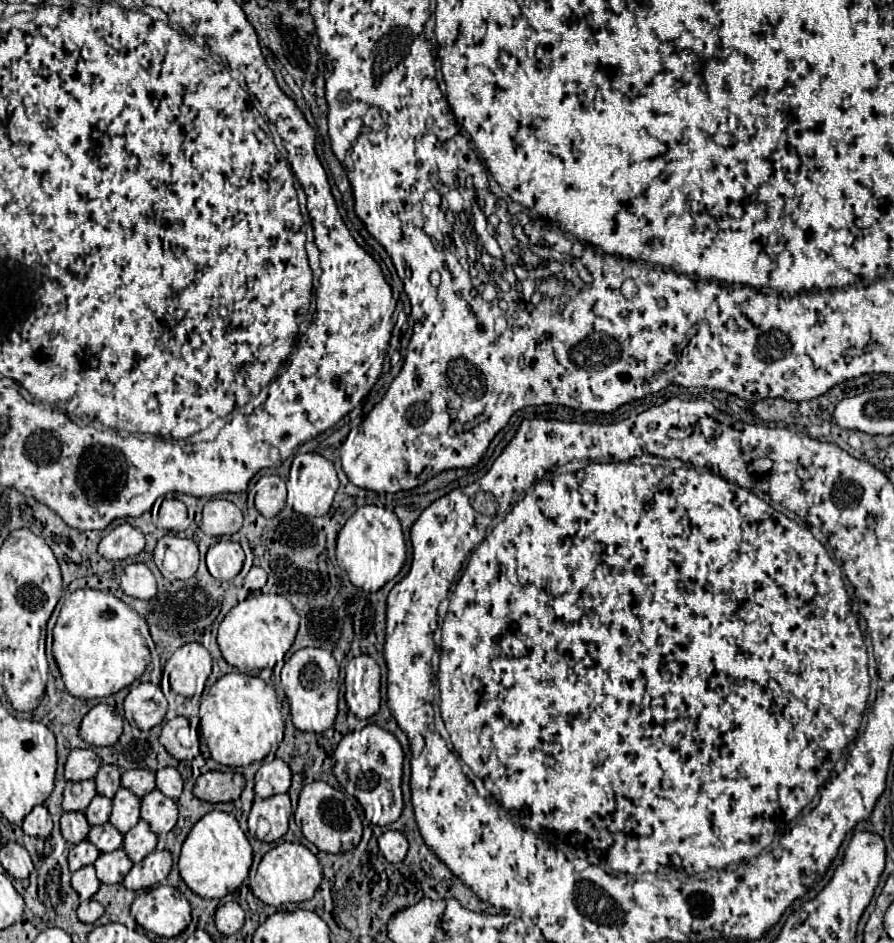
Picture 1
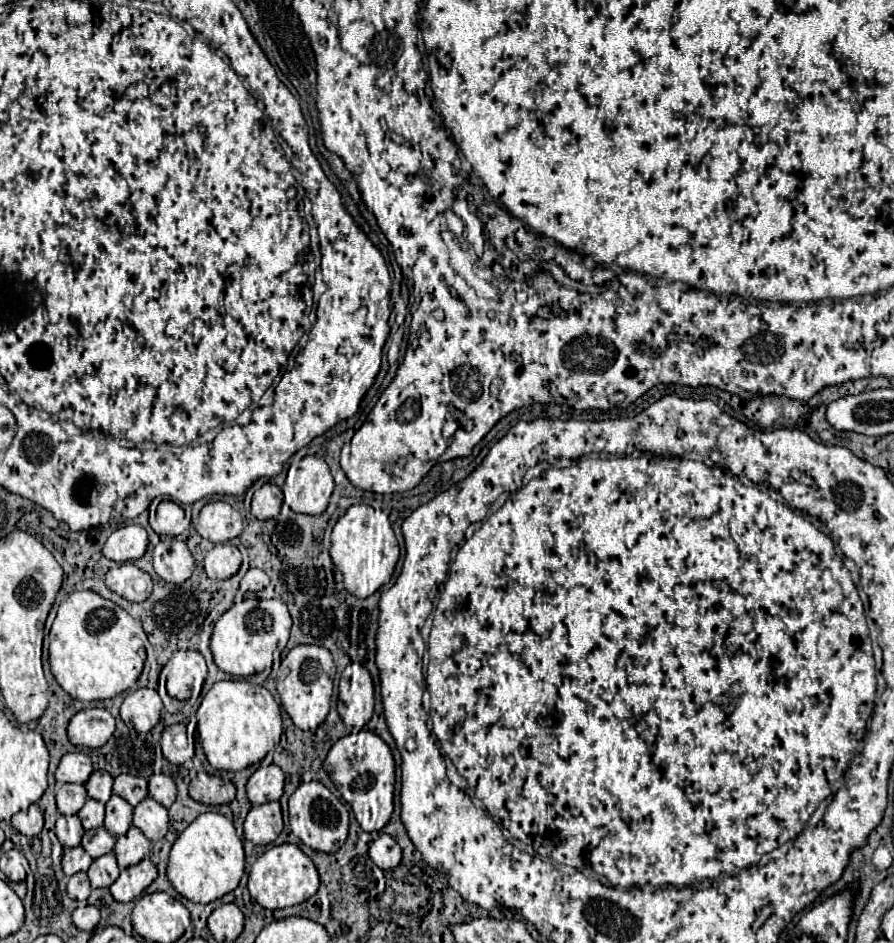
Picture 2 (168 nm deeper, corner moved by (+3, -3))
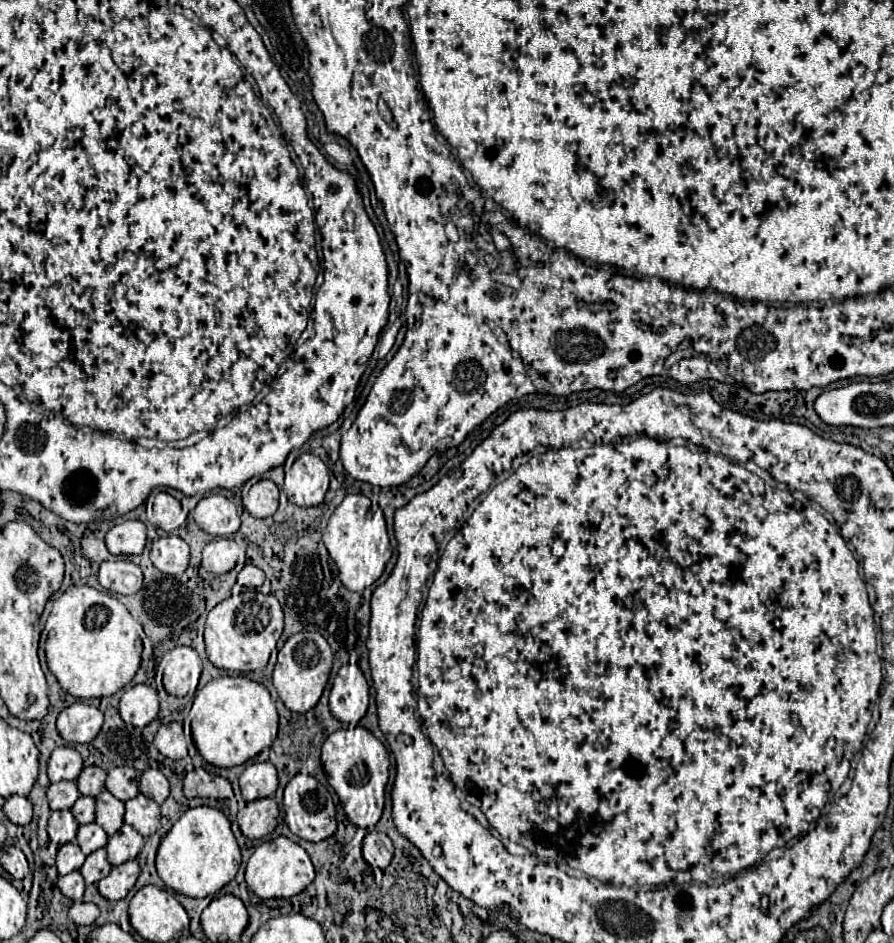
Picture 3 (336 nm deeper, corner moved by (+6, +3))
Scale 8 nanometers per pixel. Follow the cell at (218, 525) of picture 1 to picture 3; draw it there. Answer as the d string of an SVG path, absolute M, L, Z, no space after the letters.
M209 495L193 509L195 523L211 537L227 537L239 529L241 520L235 503L223 495Z

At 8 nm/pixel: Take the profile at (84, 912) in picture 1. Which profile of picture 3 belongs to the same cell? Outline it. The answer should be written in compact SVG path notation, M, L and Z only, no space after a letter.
M77 901L73 903L73 907L69 909L69 919L77 925L93 925L95 919L99 917L99 909L93 903L85 903L85 901Z

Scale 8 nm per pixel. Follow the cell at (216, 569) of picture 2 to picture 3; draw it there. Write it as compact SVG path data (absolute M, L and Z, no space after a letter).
M213 539L202 552L201 566L209 573L223 575L229 573L237 563L239 545L233 539Z

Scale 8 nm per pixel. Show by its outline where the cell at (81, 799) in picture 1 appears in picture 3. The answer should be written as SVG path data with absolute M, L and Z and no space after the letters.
M59 781L59 783L51 783L51 787L49 787L49 791L47 791L49 807L51 807L51 811L71 809L79 795L81 795L81 793L79 793L75 781Z

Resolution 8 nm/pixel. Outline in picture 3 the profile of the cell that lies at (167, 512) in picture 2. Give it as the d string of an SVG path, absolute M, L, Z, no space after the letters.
M165 491L157 493L155 503L153 503L153 525L167 533L185 525L185 515L181 511L181 503L173 495L169 495Z

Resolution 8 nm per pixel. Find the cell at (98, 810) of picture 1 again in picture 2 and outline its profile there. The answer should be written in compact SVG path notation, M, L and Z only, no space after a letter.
M88 799L88 803L78 811L78 817L86 831L104 825L104 805L96 799Z

